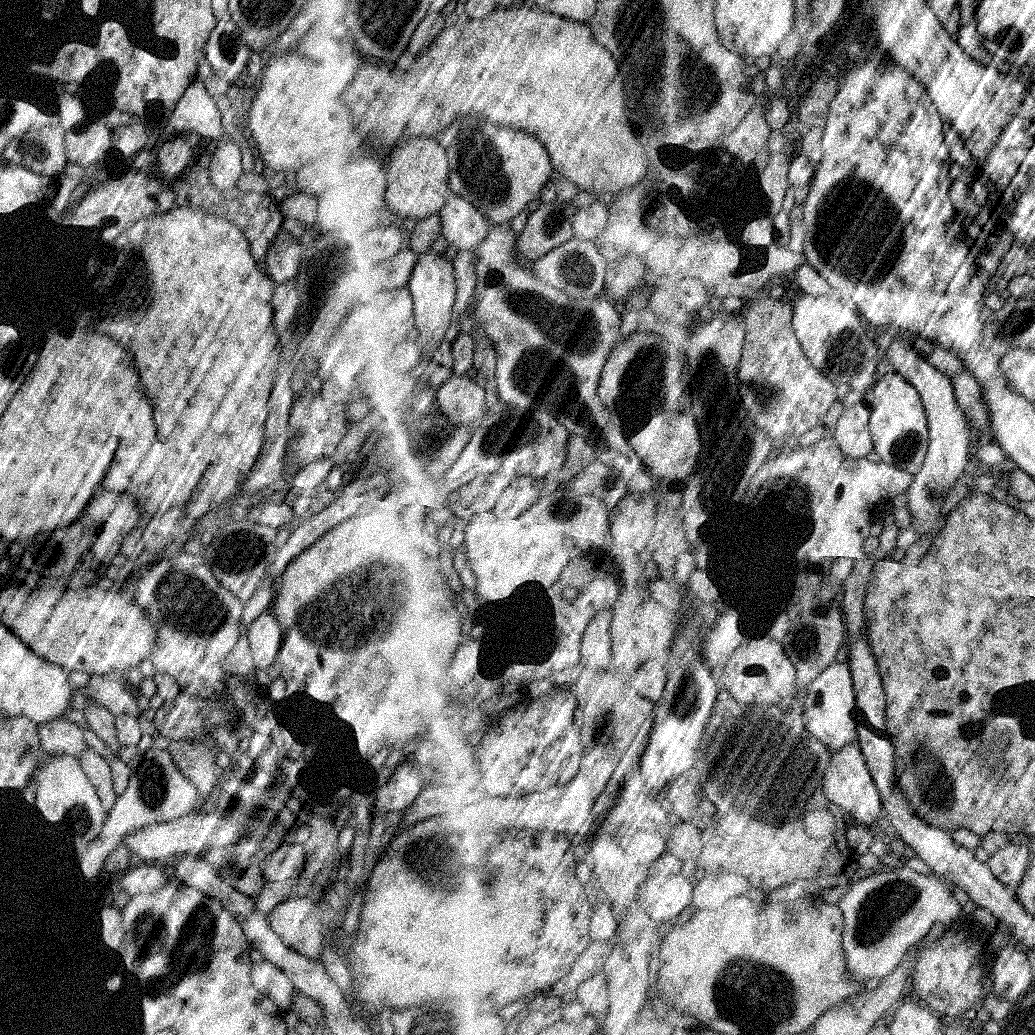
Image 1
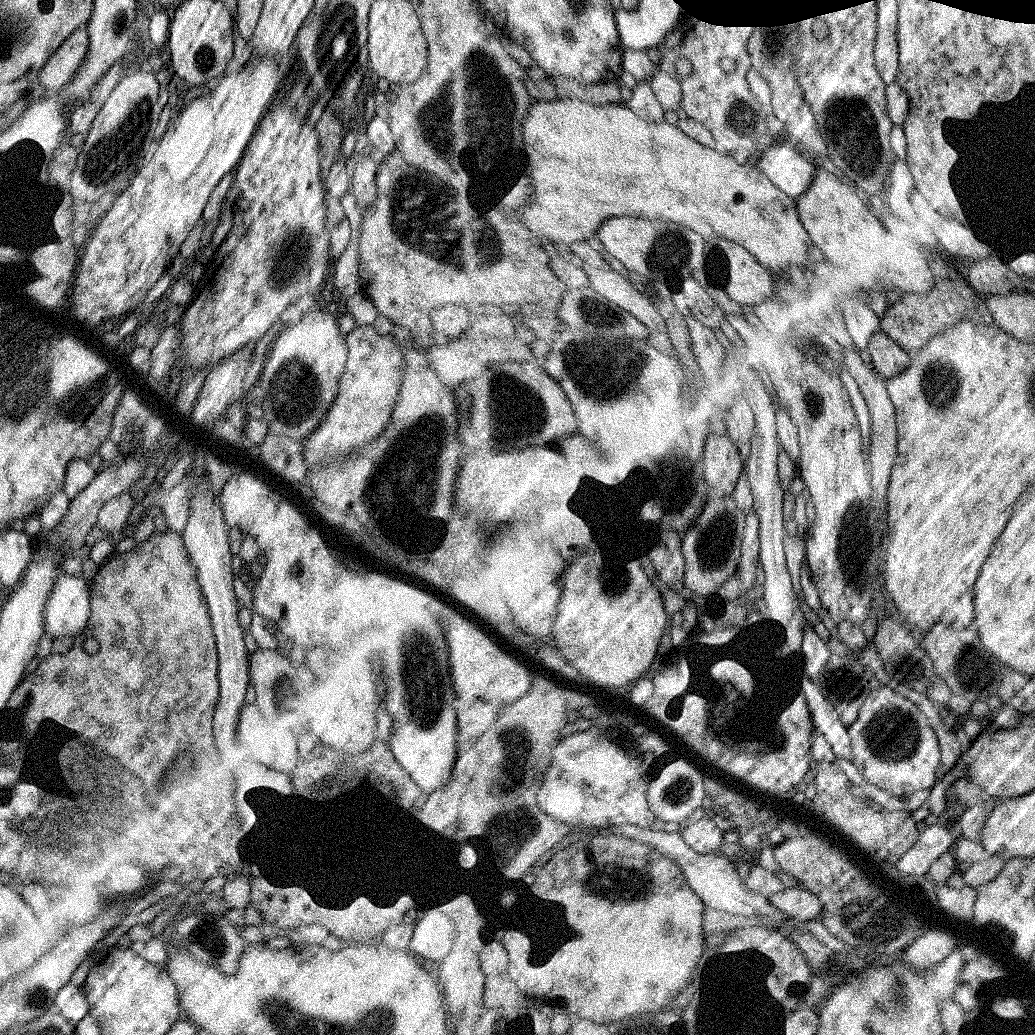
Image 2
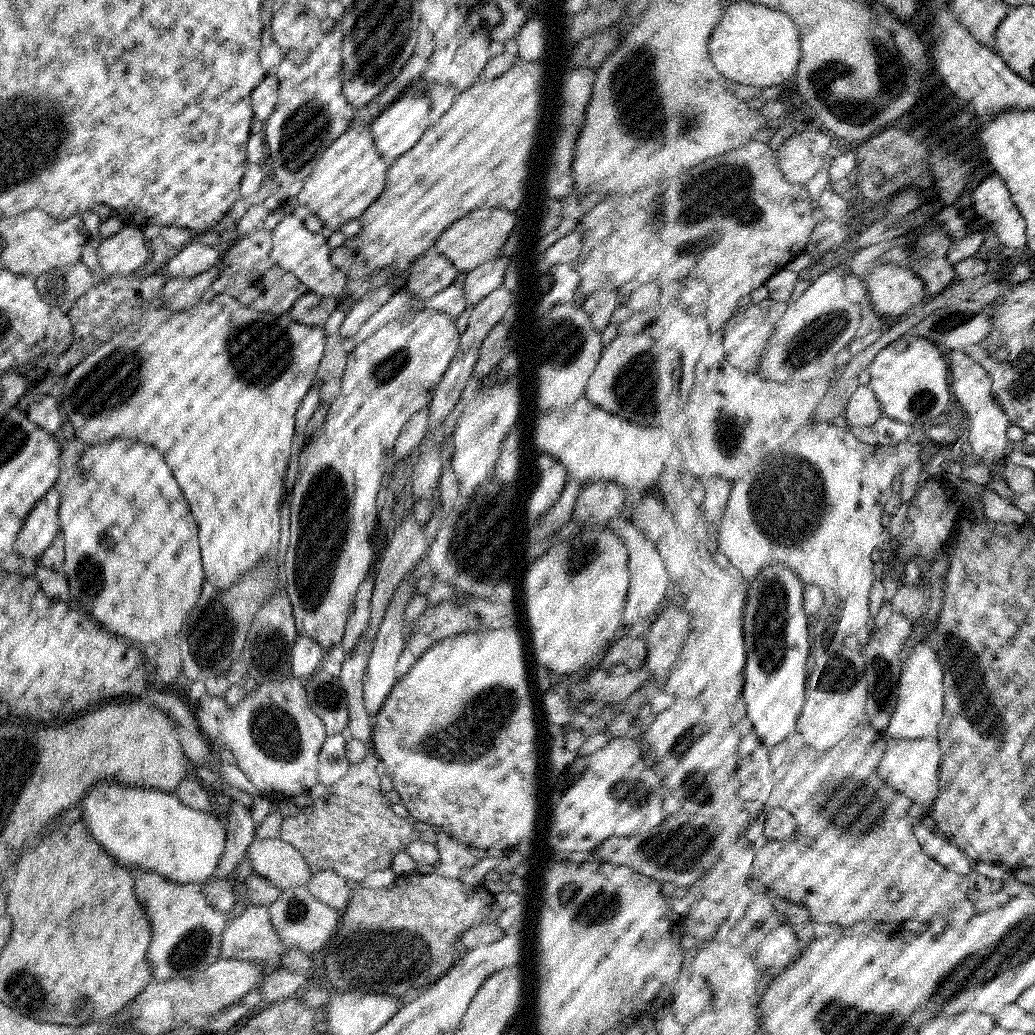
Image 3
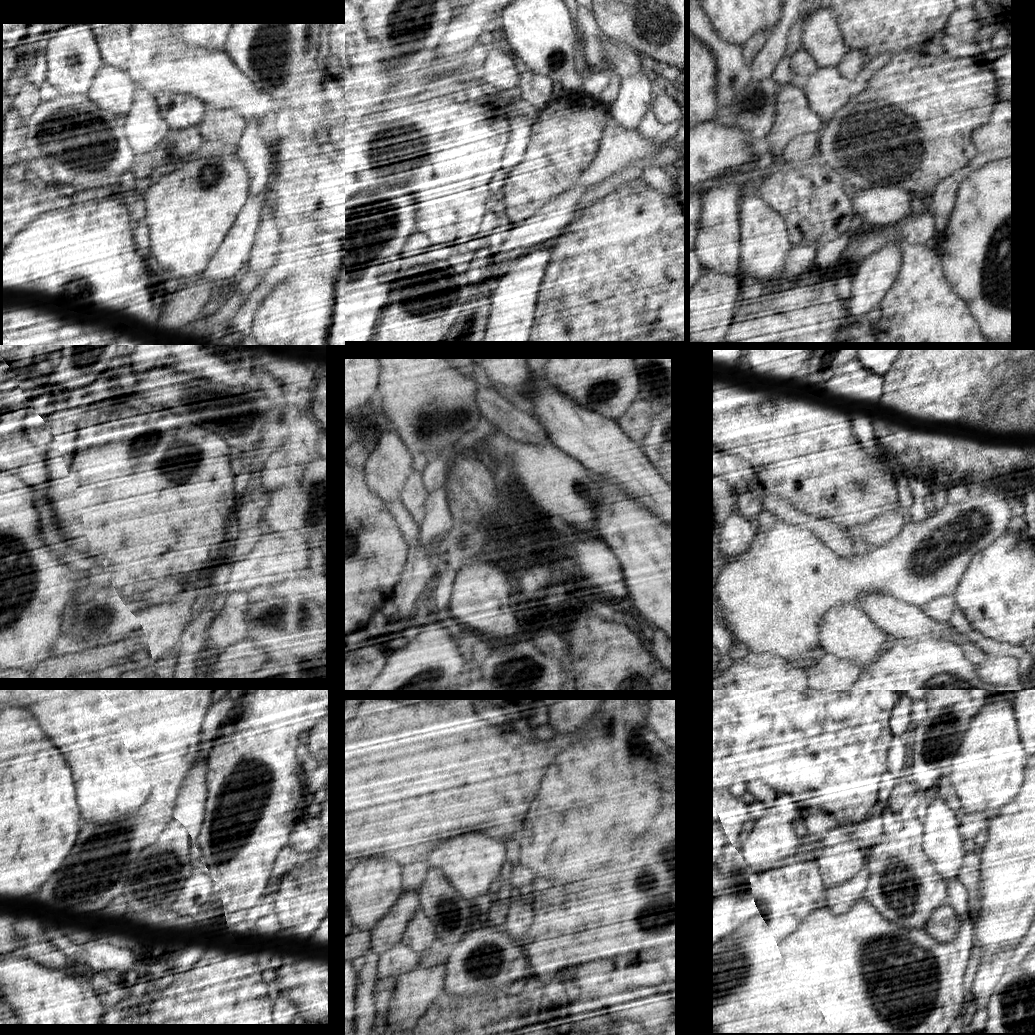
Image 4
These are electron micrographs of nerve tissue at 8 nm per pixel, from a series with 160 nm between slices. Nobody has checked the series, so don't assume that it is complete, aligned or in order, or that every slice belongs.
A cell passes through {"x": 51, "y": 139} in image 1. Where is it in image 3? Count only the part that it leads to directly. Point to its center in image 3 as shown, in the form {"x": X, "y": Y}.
{"x": 66, "y": 282}

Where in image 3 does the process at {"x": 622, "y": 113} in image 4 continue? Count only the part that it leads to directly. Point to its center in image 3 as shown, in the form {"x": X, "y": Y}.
{"x": 987, "y": 435}

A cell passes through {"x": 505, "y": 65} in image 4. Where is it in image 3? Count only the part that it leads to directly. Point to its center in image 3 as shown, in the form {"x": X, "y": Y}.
{"x": 862, "y": 410}

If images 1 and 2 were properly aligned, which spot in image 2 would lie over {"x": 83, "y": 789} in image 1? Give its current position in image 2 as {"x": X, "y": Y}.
{"x": 983, "y": 911}

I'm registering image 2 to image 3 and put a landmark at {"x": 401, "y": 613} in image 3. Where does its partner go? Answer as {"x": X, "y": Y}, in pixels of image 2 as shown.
{"x": 777, "y": 602}

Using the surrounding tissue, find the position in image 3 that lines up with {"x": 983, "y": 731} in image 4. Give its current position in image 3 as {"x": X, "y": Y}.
{"x": 347, "y": 142}

